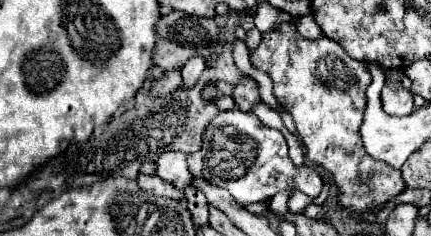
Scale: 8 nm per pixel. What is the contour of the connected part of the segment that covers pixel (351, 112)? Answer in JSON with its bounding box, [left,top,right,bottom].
[251,23,405,215]

